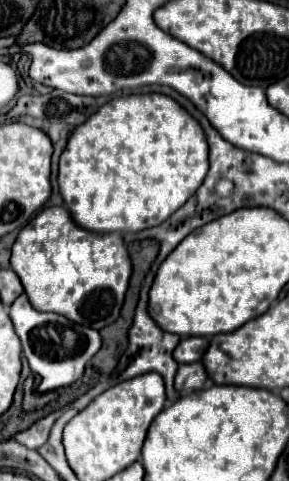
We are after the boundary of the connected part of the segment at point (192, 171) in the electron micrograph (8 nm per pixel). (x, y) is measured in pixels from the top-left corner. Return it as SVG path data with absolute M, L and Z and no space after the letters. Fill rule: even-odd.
M145 93L145 95L125 95L125 97L115 97L109 103L105 103L103 107L97 109L97 113L93 113L87 123L77 125L67 141L65 151L61 153L59 159L59 191L65 199L67 209L71 211L75 223L83 229L89 231L97 231L97 233L113 233L113 231L143 231L149 227L155 227L159 223L163 223L165 219L169 219L181 205L185 205L185 201L199 189L199 185L203 183L205 175L209 171L209 145L207 145L207 137L203 127L199 125L197 119L193 119L175 99L171 99L169 95L163 93Z

